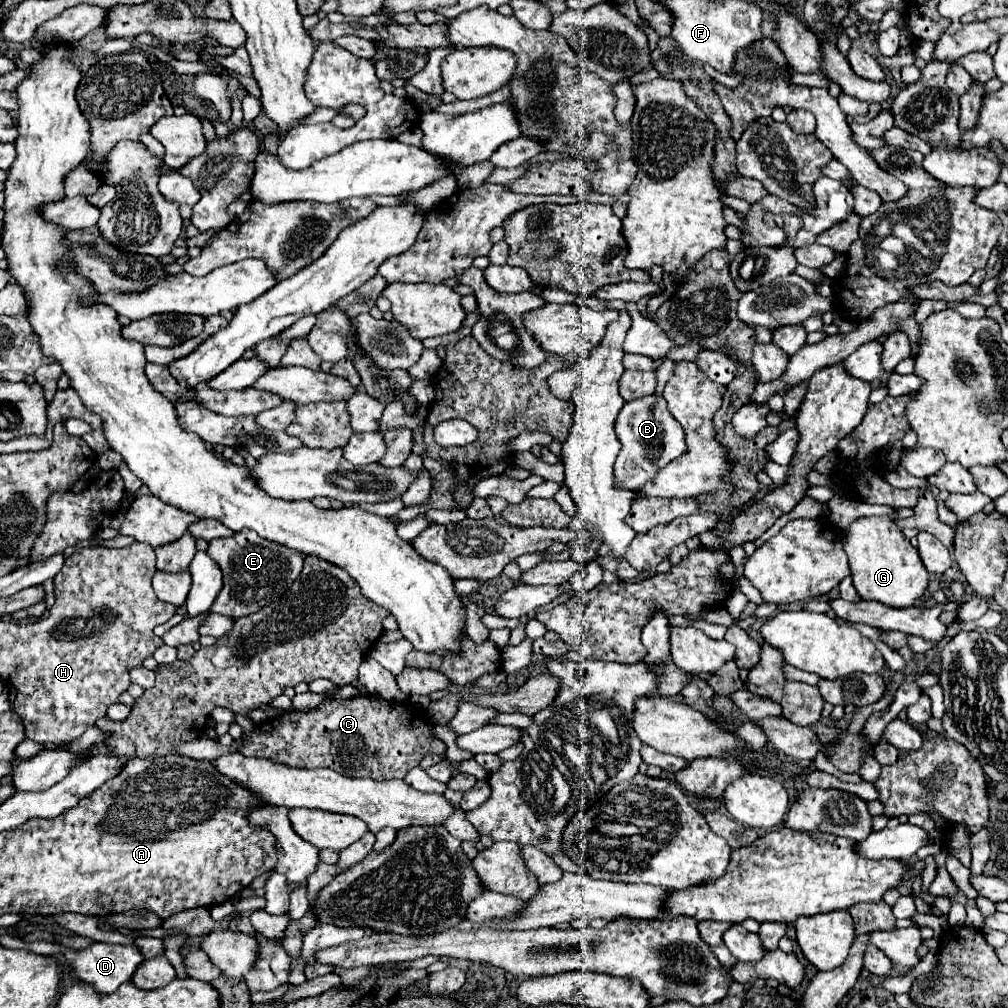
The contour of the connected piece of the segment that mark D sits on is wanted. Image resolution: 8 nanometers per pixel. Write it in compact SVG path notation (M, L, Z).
M97 942L97 944L89 946L87 950L71 950L71 948L65 948L63 954L65 954L67 964L71 964L73 974L81 982L93 986L99 994L113 994L123 982L129 982L131 980L133 972L143 962L141 952L133 944L123 946L123 944L101 944L101 942Z

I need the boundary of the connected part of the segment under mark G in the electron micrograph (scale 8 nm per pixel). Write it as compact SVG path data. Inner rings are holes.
M857 518L843 532L843 550L849 558L853 586L863 600L879 600L893 608L915 606L921 600L929 584L929 572L925 570L917 550L891 518Z

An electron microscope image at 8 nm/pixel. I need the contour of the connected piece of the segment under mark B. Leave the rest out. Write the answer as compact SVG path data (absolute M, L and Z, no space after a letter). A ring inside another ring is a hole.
M645 396L631 402L625 402L623 410L617 416L615 422L617 436L623 444L623 450L617 456L615 462L615 474L617 474L617 486L621 490L635 492L641 484L651 480L661 468L665 468L669 462L677 460L681 454L685 454L685 434L677 420L667 410L667 402L663 396Z

